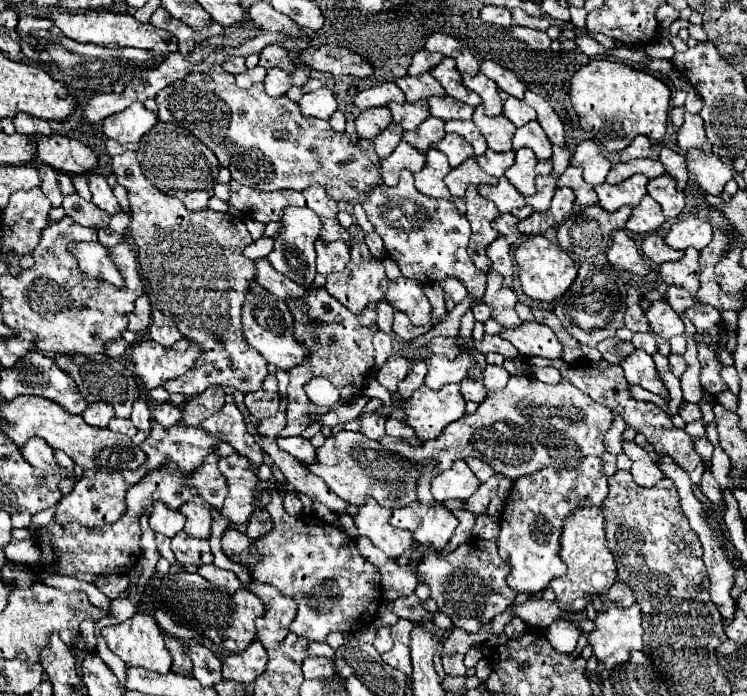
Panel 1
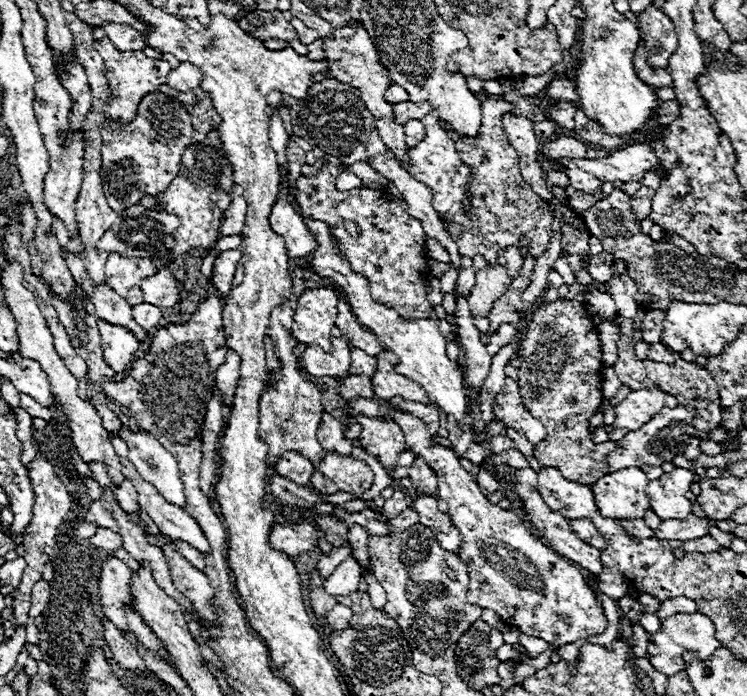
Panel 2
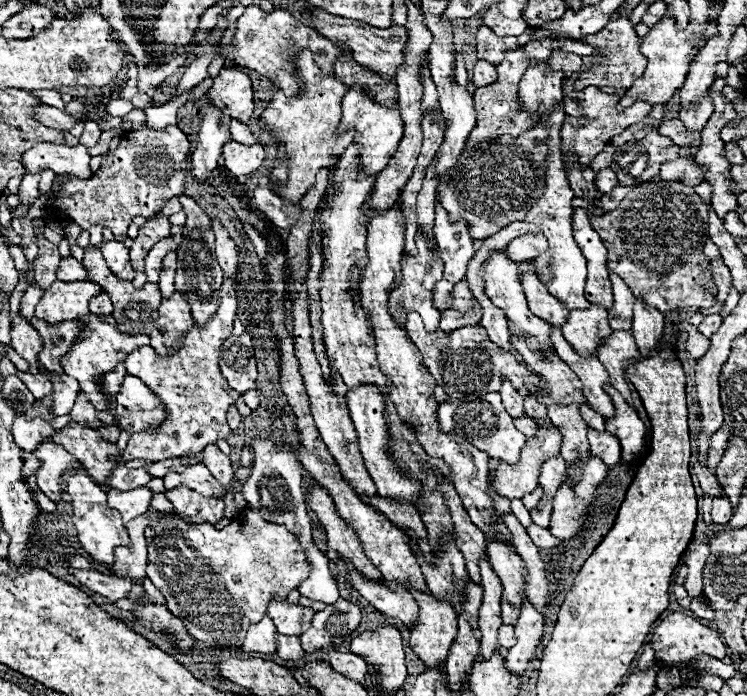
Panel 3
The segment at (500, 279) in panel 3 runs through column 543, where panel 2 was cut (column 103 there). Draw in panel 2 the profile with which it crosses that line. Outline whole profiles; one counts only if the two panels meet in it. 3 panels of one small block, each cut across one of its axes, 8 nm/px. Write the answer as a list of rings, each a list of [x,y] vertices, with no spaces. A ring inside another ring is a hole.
[[[98,320],[98,328],[100,328],[100,340],[102,340],[104,358],[108,360],[108,366],[114,372],[124,372],[132,364],[136,352],[140,350],[140,342],[124,326]]]

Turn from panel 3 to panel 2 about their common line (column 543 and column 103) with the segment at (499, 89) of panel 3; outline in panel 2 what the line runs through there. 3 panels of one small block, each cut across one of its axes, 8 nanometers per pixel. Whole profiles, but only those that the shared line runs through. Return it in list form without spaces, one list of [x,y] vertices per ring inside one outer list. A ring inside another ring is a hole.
[[[104,38],[104,40],[96,40],[92,44],[92,48],[102,56],[104,64],[106,64],[106,70],[108,70],[108,86],[110,86],[110,96],[108,96],[108,104],[104,108],[104,114],[126,126],[134,120],[136,116],[136,108],[138,108],[138,102],[142,100],[144,94],[152,92],[156,86],[160,84],[166,84],[166,76],[170,74],[170,64],[166,60],[154,60],[154,58],[148,58],[142,50],[132,50],[132,52],[120,52],[114,48],[114,44]]]

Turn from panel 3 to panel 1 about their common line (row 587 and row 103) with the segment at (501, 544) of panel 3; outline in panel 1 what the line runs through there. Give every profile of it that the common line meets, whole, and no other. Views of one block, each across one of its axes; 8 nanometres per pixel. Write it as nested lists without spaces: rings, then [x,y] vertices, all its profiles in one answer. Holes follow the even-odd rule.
[[[498,92],[500,94],[500,98],[502,98],[502,104],[504,104],[504,116],[510,120],[510,122],[514,122],[516,126],[524,126],[524,124],[528,124],[530,120],[536,120],[536,112],[528,106],[528,104],[524,104],[522,100],[518,100],[518,98],[512,98],[512,96],[508,96],[506,92]]]

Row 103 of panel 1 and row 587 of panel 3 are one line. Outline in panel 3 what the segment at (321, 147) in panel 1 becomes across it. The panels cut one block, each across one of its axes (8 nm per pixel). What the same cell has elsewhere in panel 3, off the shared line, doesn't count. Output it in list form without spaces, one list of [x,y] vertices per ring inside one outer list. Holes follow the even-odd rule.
[[[150,508],[150,510],[146,512],[146,516],[148,516],[148,520],[150,520],[148,526],[154,528],[154,532],[156,532],[154,538],[146,542],[146,548],[148,548],[148,570],[146,570],[146,574],[148,574],[148,578],[154,582],[154,586],[164,594],[168,610],[184,622],[188,634],[190,634],[192,638],[204,642],[204,644],[210,646],[210,648],[240,648],[240,646],[242,646],[242,640],[244,640],[244,636],[246,636],[248,626],[250,626],[250,624],[256,624],[256,622],[266,614],[268,600],[272,600],[272,596],[286,598],[292,588],[298,588],[298,584],[302,584],[302,582],[308,578],[308,562],[306,562],[306,556],[304,556],[304,552],[302,552],[302,548],[300,548],[298,538],[296,538],[294,534],[290,534],[284,526],[268,524],[266,520],[260,518],[258,512],[242,510],[242,512],[238,514],[238,518],[240,518],[242,522],[230,522],[230,524],[228,524],[226,528],[222,528],[222,530],[216,530],[214,524],[210,524],[210,522],[186,524],[186,520],[180,518],[176,512],[172,512],[172,514],[168,514],[168,516],[160,516],[156,510]]]

